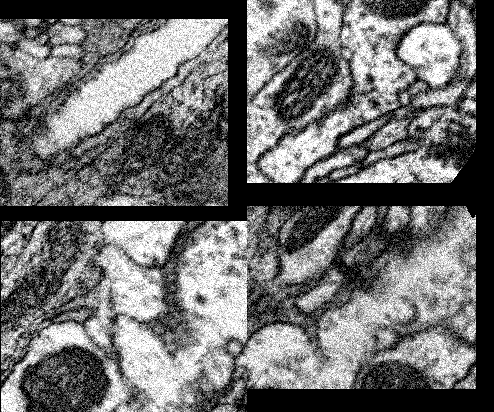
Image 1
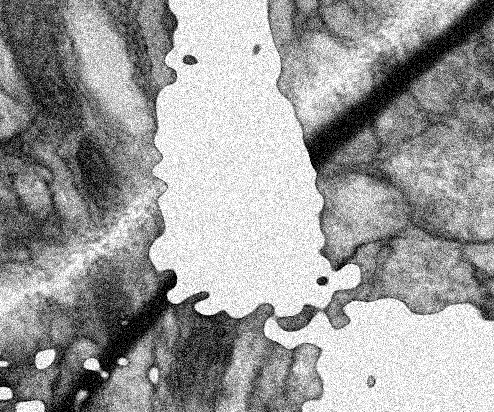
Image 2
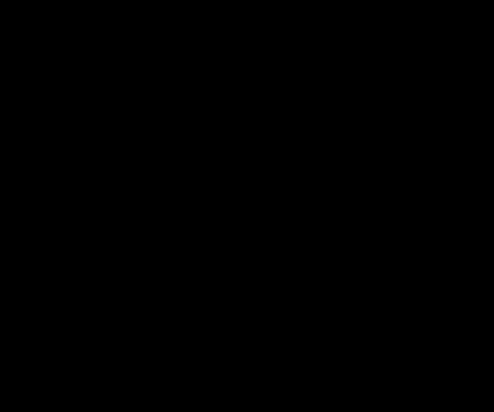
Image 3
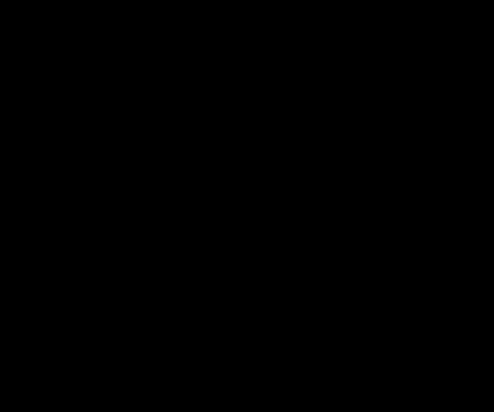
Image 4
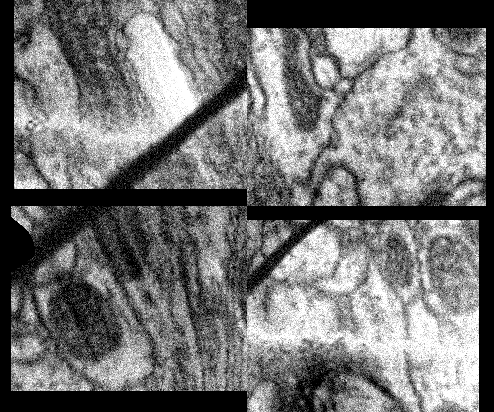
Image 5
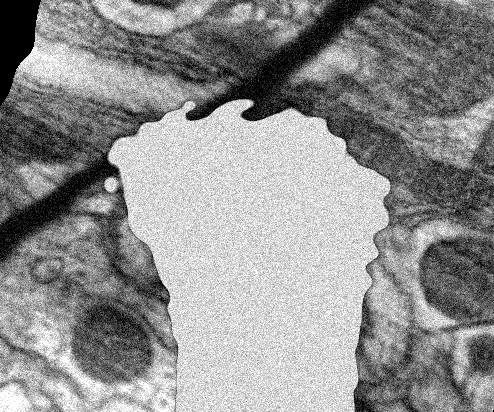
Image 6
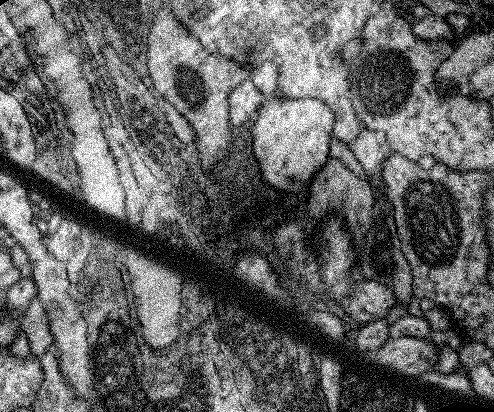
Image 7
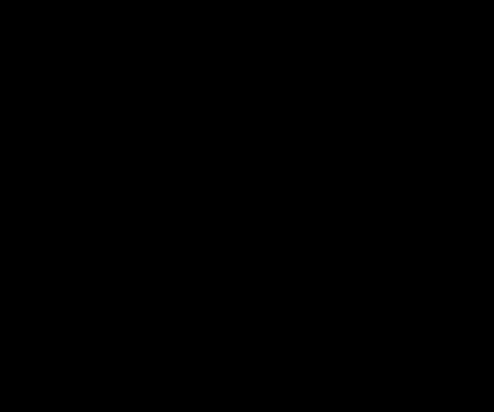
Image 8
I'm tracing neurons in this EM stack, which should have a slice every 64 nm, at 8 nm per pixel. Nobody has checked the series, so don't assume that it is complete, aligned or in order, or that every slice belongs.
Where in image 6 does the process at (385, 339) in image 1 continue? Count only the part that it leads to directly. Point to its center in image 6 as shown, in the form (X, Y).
(74, 294)

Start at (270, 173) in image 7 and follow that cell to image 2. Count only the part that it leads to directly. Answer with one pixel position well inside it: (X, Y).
(357, 207)

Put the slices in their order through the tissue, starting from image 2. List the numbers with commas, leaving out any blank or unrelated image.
2, 5, 7, 6, 1

